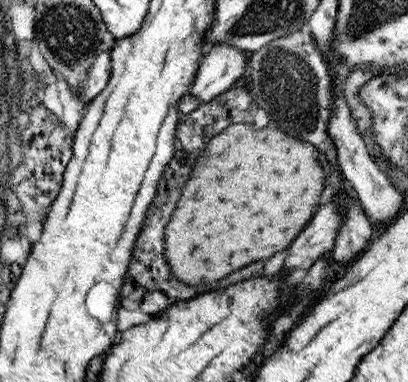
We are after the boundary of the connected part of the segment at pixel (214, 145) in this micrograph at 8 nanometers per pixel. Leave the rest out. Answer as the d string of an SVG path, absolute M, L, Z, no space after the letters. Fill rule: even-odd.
M251 120L225 127L209 139L206 149L196 160L192 175L182 189L178 207L166 225L166 257L174 275L188 285L212 283L248 263L268 259L274 253L288 249L312 219L322 199L322 189L324 173L314 145L286 135L274 124L258 131L252 127Z

